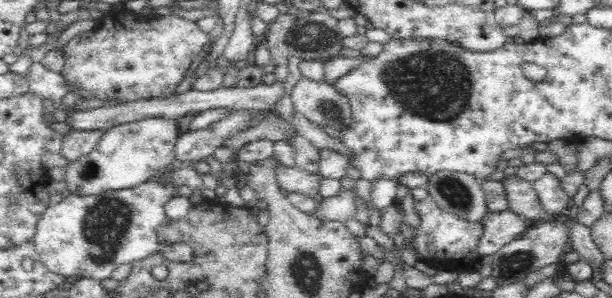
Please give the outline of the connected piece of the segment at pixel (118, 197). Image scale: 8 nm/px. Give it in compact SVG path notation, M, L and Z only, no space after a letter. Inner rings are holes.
M161 179L148 180L146 183L130 189L107 191L97 196L69 195L55 205L50 205L37 223L34 235L35 251L39 261L49 273L67 277L89 278L99 281L111 278L113 270L123 263L139 261L151 253L158 251L155 230L166 221L164 206L177 197L177 189L173 185L161 185Z

